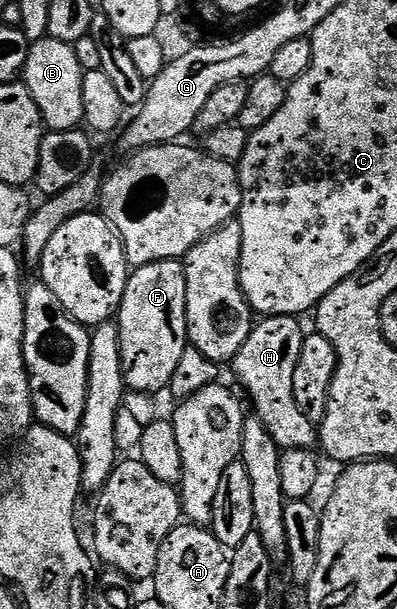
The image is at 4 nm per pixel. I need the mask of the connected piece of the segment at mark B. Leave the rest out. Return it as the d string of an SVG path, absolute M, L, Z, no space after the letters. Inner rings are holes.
M45 38L29 47L22 83L28 87L40 111L40 117L53 132L71 132L84 124L83 82L85 71L80 68L73 45Z

